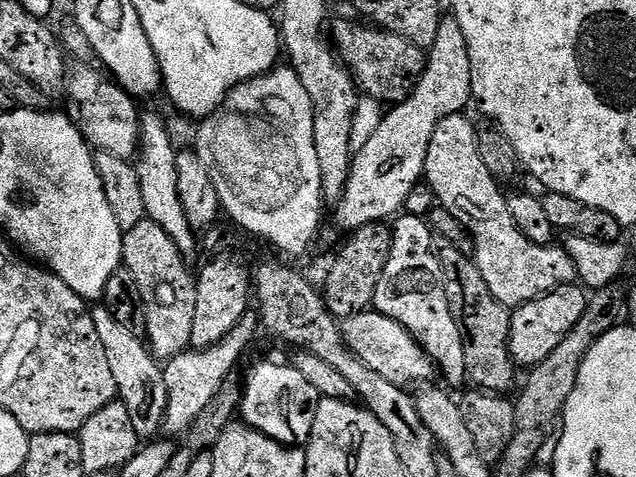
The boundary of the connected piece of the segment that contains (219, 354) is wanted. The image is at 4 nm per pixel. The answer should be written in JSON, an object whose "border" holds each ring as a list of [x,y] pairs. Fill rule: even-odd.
{"border":[[[249,312],[244,319],[226,335],[220,343],[204,350],[189,348],[183,354],[175,355],[163,367],[166,380],[166,416],[164,417],[164,430],[169,435],[180,436],[190,429],[194,420],[201,415],[206,404],[214,398],[222,384],[222,380],[240,365],[240,357],[248,350],[252,337],[258,330],[258,318],[255,313]]]}

